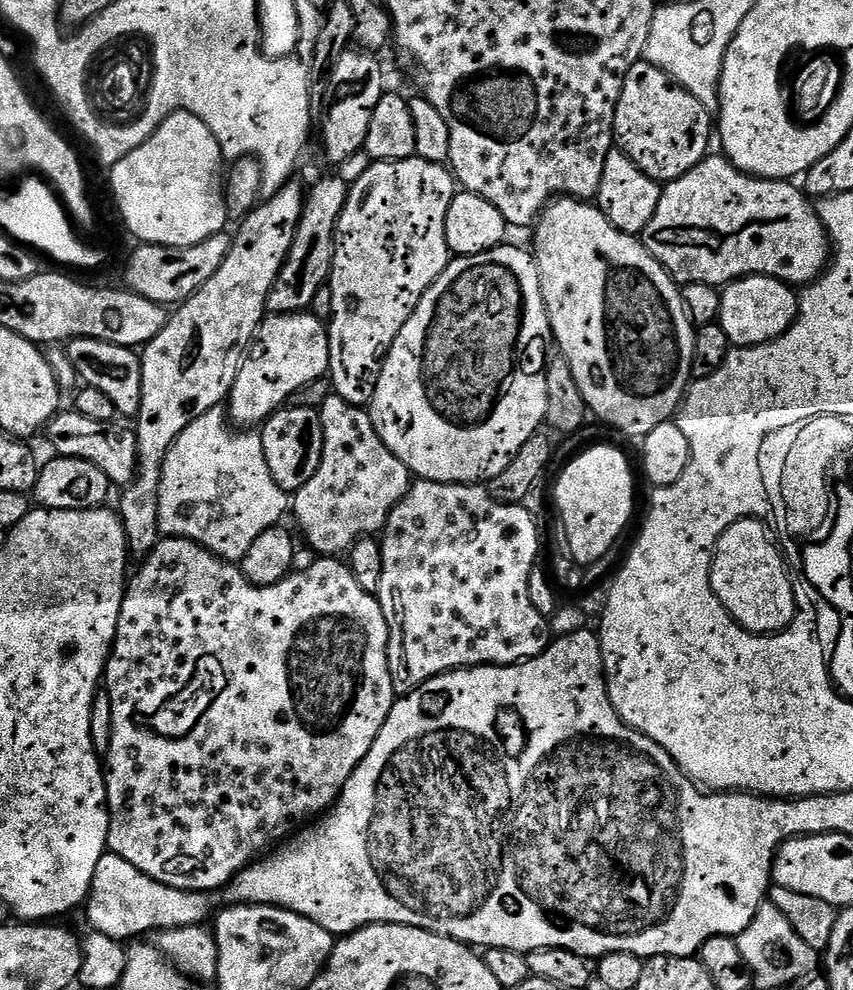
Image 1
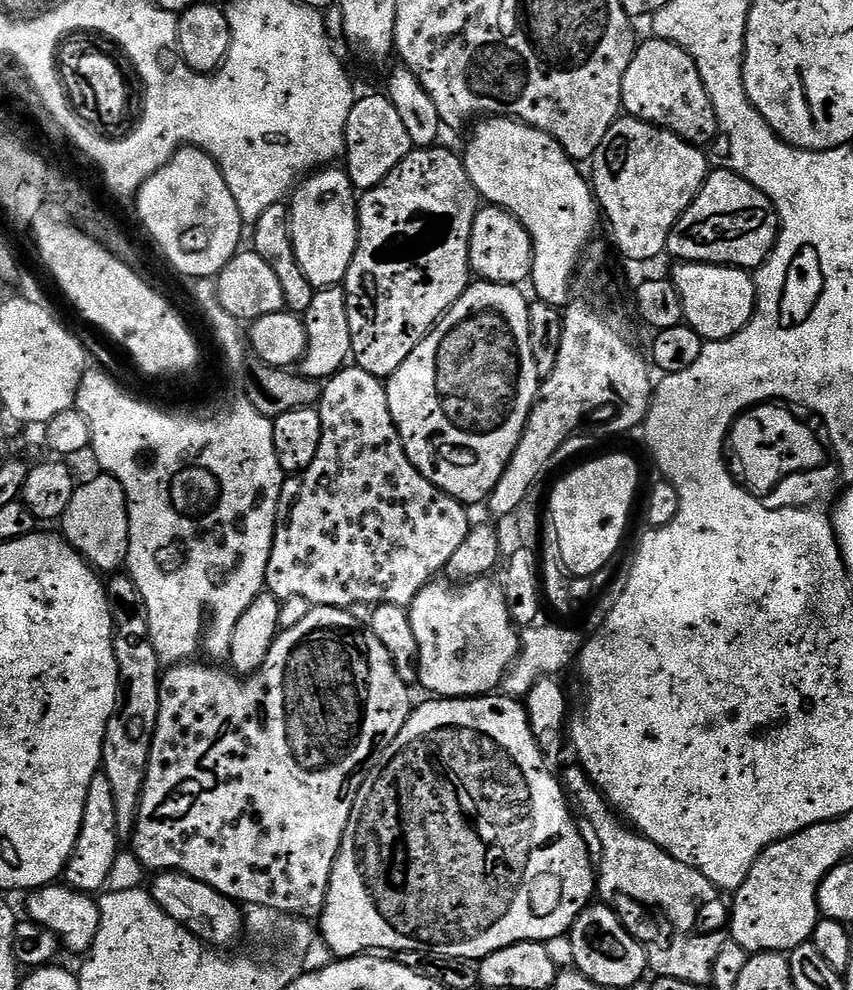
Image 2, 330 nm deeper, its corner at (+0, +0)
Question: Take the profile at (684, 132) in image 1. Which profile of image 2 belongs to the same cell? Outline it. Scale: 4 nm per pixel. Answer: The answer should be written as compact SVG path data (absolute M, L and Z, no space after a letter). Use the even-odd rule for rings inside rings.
M655 38L637 47L630 66L626 66L626 78L622 78L622 108L635 120L644 120L656 128L664 128L690 144L708 146L718 135L718 122L714 114L714 106L710 102L710 94L706 94L706 86L702 82L702 74L698 74L698 66L694 66L694 58L686 54L674 42L666 42Z

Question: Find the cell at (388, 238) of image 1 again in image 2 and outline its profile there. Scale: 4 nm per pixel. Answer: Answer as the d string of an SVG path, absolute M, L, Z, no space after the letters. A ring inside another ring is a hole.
M440 147L409 152L382 183L358 200L360 240L342 285L350 314L351 359L355 367L381 378L396 373L470 283L470 230L482 207L482 197L466 174L463 159Z

